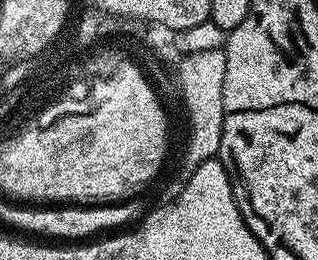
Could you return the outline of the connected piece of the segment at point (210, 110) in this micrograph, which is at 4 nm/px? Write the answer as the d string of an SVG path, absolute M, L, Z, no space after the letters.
M220 48L213 52L193 52L182 55L182 61L177 66L179 71L179 90L183 93L183 106L187 109L187 118L191 121L191 147L187 150L187 158L191 164L198 164L216 157L221 144L223 131L223 89L225 88L226 49Z

